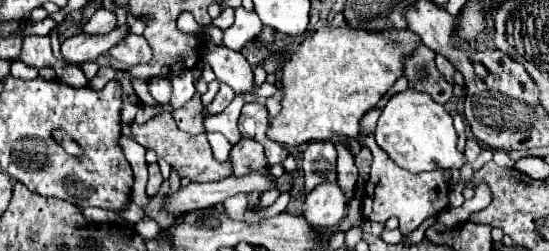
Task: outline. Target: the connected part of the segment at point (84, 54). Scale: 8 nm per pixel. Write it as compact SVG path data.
M128 24L116 26L114 30L110 30L108 34L102 34L102 36L80 32L80 34L72 36L72 38L68 38L62 44L60 52L62 52L62 58L66 62L74 62L74 64L90 62L90 60L96 60L100 54L108 52L118 42L122 42L126 38L126 34L130 34Z

